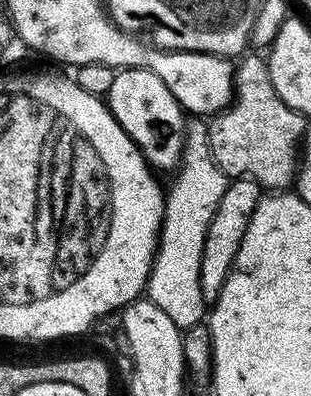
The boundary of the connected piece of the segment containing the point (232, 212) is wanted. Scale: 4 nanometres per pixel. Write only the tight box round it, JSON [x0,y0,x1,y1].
[199,178,263,303]

